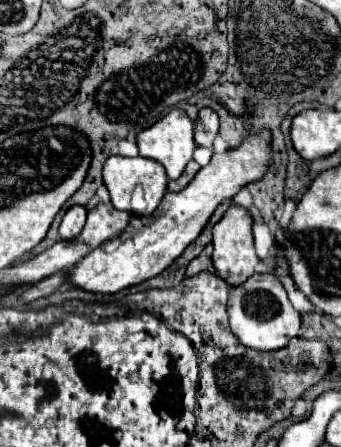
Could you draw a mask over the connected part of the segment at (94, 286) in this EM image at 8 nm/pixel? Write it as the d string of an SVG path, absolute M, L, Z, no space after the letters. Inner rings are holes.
M269 132L249 136L233 152L215 152L211 162L201 168L181 192L167 192L153 214L133 216L131 226L119 246L113 250L105 250L103 246L95 248L89 256L75 264L69 276L69 284L85 288L87 292L115 294L127 286L141 284L161 274L199 236L209 216L223 200L231 200L247 182L259 180L259 176L263 176L269 156Z

